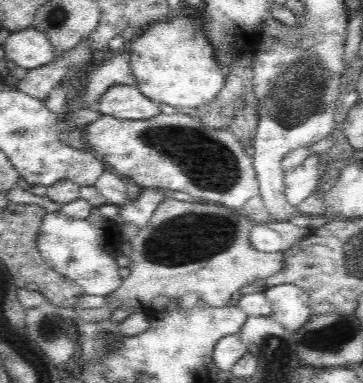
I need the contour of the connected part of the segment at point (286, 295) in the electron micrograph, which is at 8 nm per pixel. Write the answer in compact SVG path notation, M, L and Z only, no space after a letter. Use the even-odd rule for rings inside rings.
M284 283L267 287L264 293L272 305L271 317L286 330L296 332L313 315L308 293L302 287Z

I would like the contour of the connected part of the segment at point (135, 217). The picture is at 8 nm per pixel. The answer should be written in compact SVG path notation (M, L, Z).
M144 187L134 202L130 202L128 206L121 205L119 214L126 223L134 223L138 228L146 226L158 205L168 197L168 193L168 189Z

